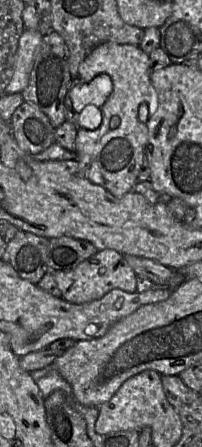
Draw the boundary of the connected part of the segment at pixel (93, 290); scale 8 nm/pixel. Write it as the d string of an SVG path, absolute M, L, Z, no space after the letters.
M113 249L98 250L90 258L68 271L51 271L61 292L61 298L74 304L84 304L102 298L113 289L133 293L137 290L136 273L123 254Z

